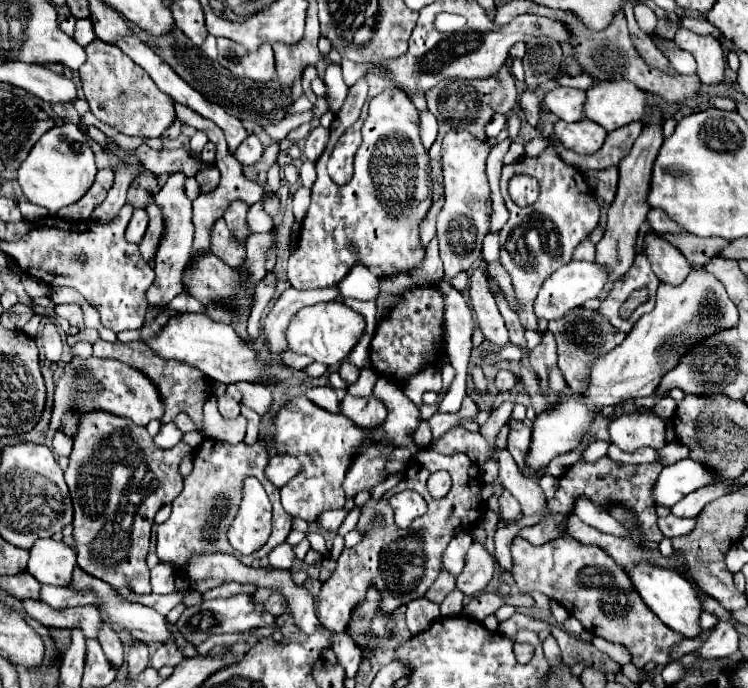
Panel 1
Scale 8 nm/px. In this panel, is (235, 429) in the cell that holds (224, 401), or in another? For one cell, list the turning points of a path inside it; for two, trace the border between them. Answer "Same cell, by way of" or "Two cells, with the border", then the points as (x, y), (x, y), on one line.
Two cells, with the border (216, 398), (218, 400), (219, 412), (221, 413), (221, 416), (223, 416), (223, 418), (229, 420), (236, 420), (241, 415)

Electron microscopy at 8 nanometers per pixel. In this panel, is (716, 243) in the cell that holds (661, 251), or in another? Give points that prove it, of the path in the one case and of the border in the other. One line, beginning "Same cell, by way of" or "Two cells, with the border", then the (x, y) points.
Two cells, with the border (658, 233), (659, 236), (662, 236), (662, 239), (668, 240), (668, 243), (676, 246), (690, 264)

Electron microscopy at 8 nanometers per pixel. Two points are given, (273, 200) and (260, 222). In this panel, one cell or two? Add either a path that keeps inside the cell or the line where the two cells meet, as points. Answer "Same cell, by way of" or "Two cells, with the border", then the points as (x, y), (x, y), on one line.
Two cells, with the border (261, 201), (264, 211), (272, 219), (275, 219)

